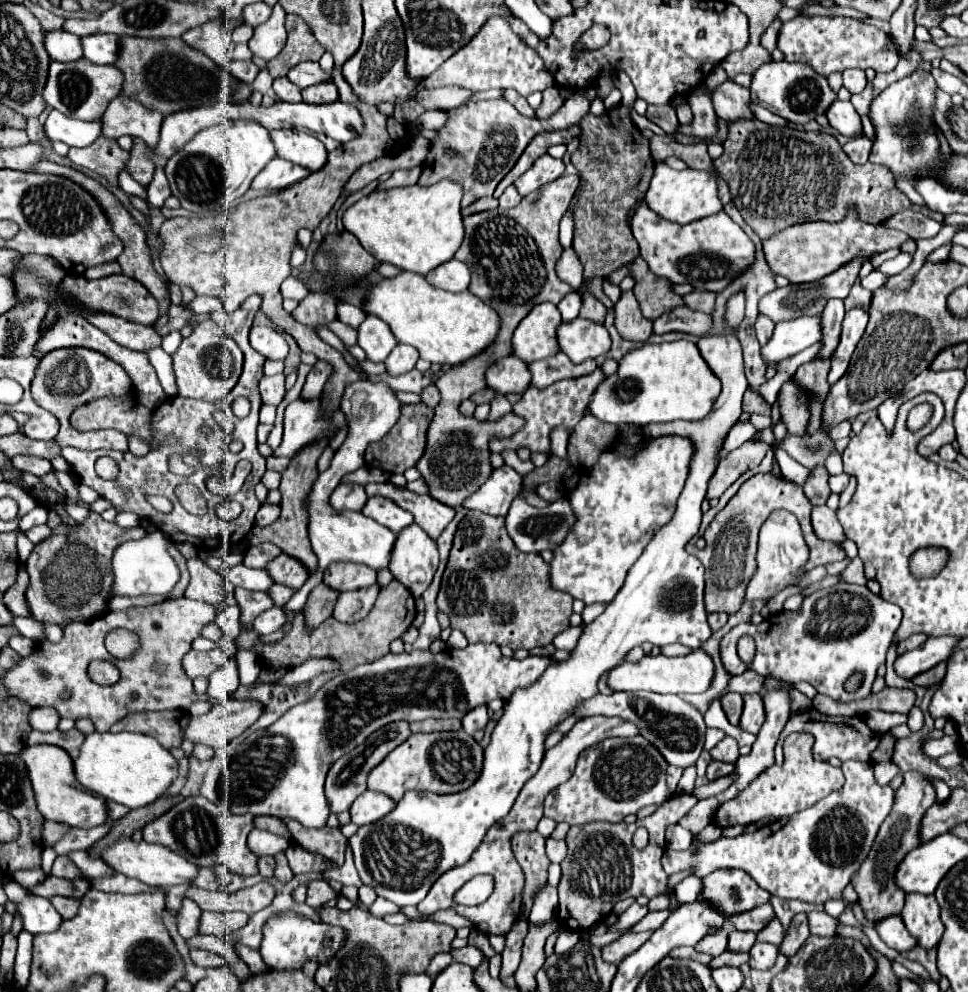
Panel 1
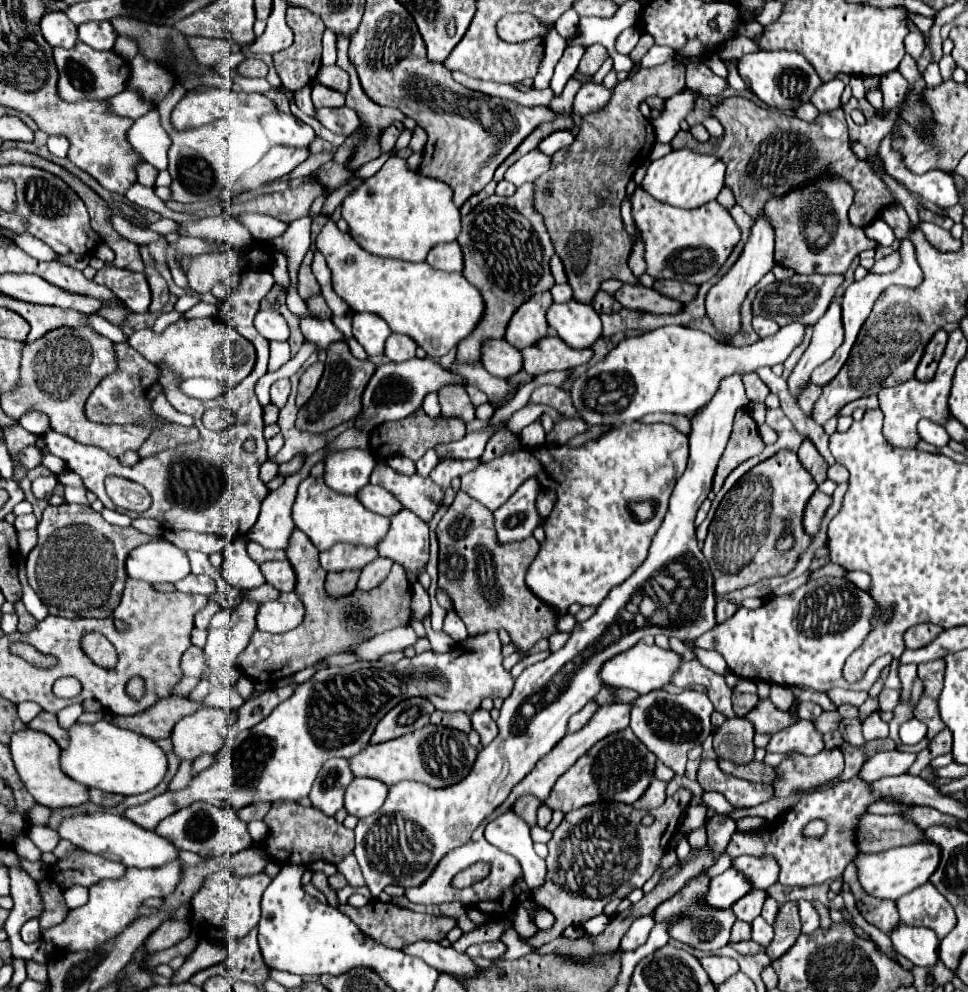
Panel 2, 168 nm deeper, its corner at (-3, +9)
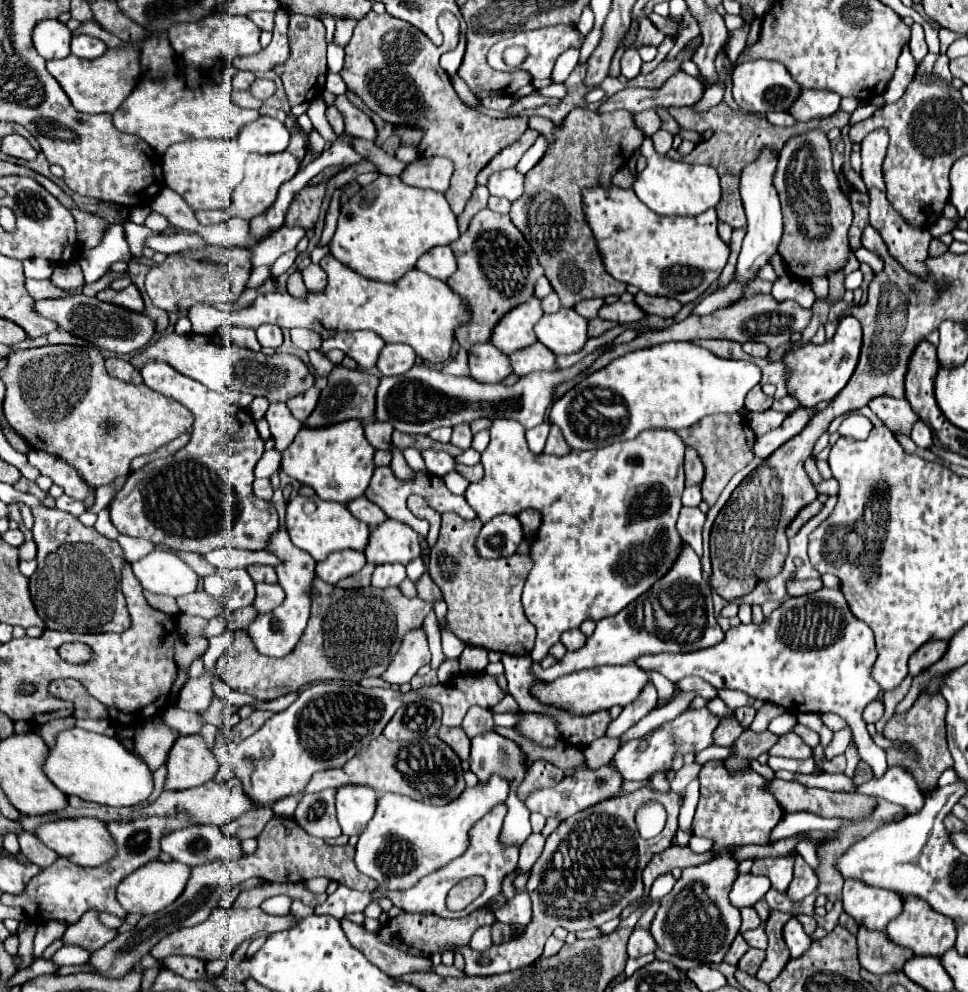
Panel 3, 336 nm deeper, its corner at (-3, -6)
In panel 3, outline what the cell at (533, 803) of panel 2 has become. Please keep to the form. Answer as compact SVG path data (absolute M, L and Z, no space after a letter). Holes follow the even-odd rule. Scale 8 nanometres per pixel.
M535 761L535 763L529 765L523 783L517 787L517 797L521 801L527 801L527 797L533 791L551 787L551 785L559 783L563 777L565 777L565 773L557 767L553 767L549 761Z

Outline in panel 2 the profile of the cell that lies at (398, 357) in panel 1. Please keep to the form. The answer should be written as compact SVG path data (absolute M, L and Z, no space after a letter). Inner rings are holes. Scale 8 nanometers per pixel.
M391 334L385 342L385 356L391 362L405 362L415 356L415 340L405 334Z

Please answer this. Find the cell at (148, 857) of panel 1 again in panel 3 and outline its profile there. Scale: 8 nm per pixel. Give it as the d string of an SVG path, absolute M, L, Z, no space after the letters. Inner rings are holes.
M79 817L79 819L59 819L53 823L45 823L35 833L49 849L53 849L59 857L65 857L83 867L99 867L109 863L117 855L115 839L109 835L107 823L93 819L93 817Z

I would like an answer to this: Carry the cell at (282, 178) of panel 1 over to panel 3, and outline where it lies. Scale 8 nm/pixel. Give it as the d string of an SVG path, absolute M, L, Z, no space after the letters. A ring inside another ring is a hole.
M245 151L247 153L247 167L245 167L245 179L237 185L237 191L233 195L231 205L227 207L227 213L231 217L241 217L241 219L251 219L255 215L261 215L267 207L271 207L271 203L277 197L279 187L293 179L299 171L299 161L297 157L293 157L291 153L283 151L281 155L261 155L261 153L253 153L253 151Z

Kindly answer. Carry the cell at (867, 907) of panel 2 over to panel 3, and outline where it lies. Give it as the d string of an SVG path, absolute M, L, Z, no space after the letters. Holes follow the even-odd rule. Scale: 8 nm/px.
M859 927L857 945L859 963L871 973L897 971L913 955L913 951L889 941L885 931L869 931L867 927Z

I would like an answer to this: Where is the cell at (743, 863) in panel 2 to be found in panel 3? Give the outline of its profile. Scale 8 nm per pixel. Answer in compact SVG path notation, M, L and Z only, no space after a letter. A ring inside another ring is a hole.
M793 857L789 859L755 859L751 875L765 875L771 881L771 889L785 893L793 877Z

